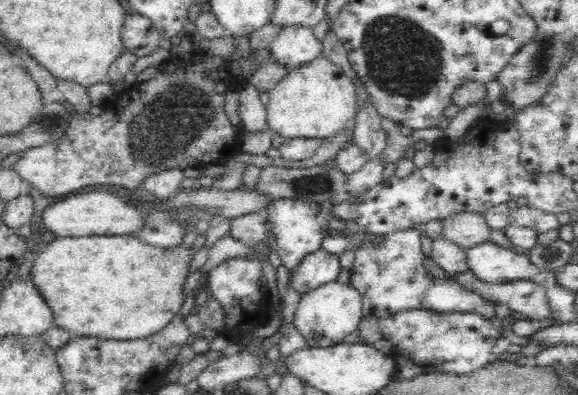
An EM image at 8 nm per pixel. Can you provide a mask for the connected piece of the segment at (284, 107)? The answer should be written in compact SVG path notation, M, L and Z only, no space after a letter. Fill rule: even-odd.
M320 56L290 70L269 92L265 110L267 127L285 139L324 139L334 136L354 117L356 90L340 66Z

